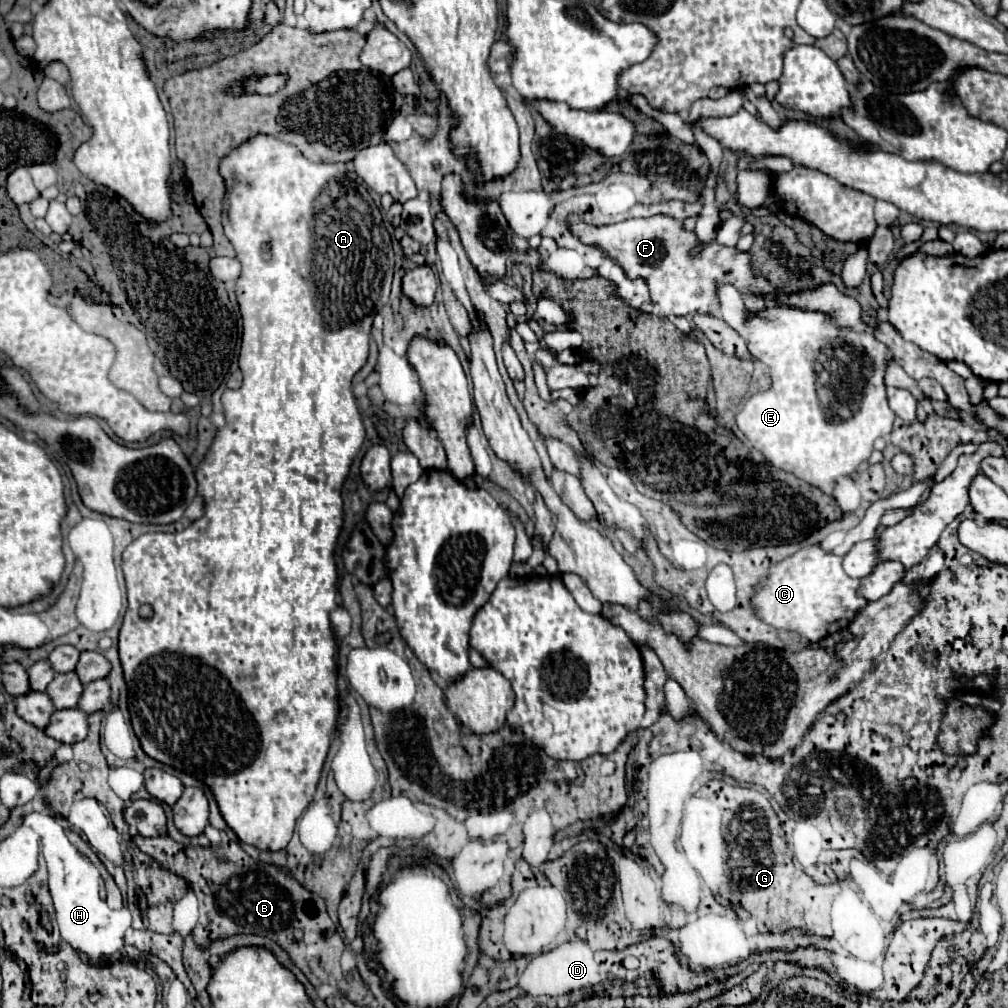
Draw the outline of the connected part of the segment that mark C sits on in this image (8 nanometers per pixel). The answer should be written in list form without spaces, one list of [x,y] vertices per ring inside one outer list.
[[[812,545],[774,565],[770,577],[756,589],[752,603],[768,625],[794,631],[802,639],[818,643],[824,637],[846,629],[854,615],[868,603],[856,595],[858,585],[858,579],[850,579],[844,573],[842,557],[830,555],[822,547]]]

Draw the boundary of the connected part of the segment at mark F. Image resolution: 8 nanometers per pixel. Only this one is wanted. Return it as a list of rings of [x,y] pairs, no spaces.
[[[578,215],[570,217],[572,233],[586,245],[598,245],[602,251],[616,259],[628,277],[644,277],[650,285],[654,311],[666,317],[672,315],[692,315],[696,311],[712,313],[718,307],[716,283],[732,283],[738,291],[768,293],[772,287],[766,279],[760,279],[750,269],[750,255],[738,253],[734,247],[722,247],[716,241],[702,249],[696,257],[690,255],[690,249],[698,245],[694,233],[686,233],[682,223],[656,215],[650,219],[628,219],[616,225],[588,225]]]

